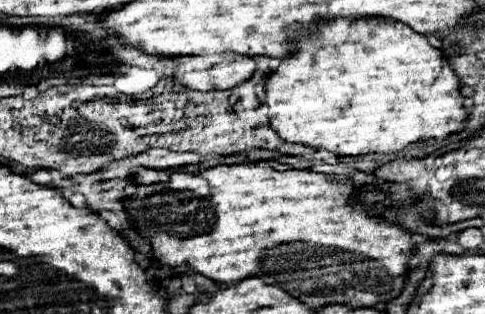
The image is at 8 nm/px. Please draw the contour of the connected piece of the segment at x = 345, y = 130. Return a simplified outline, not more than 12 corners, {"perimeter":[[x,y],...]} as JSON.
{"perimeter":[[318,21],[266,81],[270,127],[340,157],[466,127],[404,23]]}

